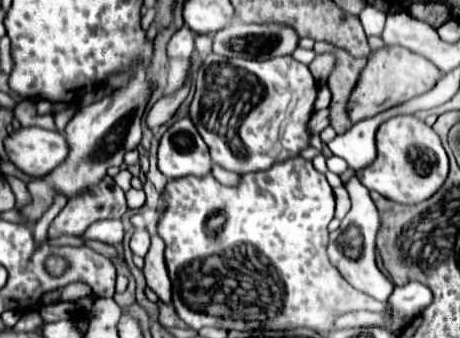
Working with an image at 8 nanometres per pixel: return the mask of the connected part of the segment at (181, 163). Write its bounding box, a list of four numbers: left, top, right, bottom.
[159,118,211,178]

